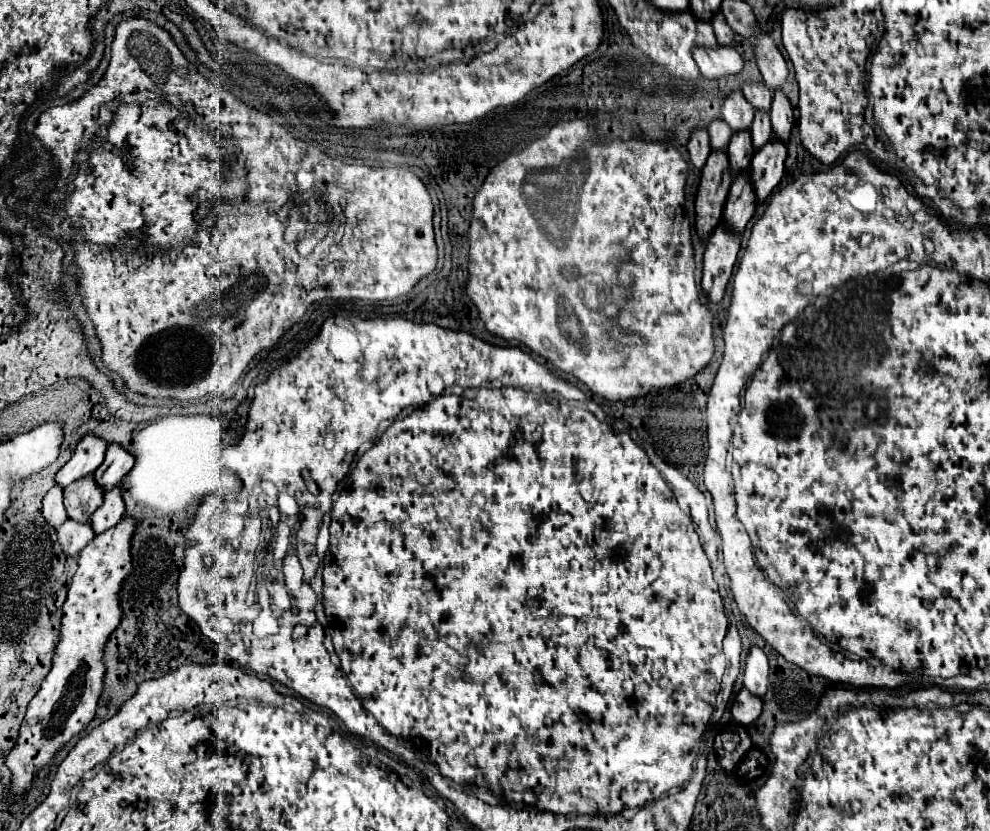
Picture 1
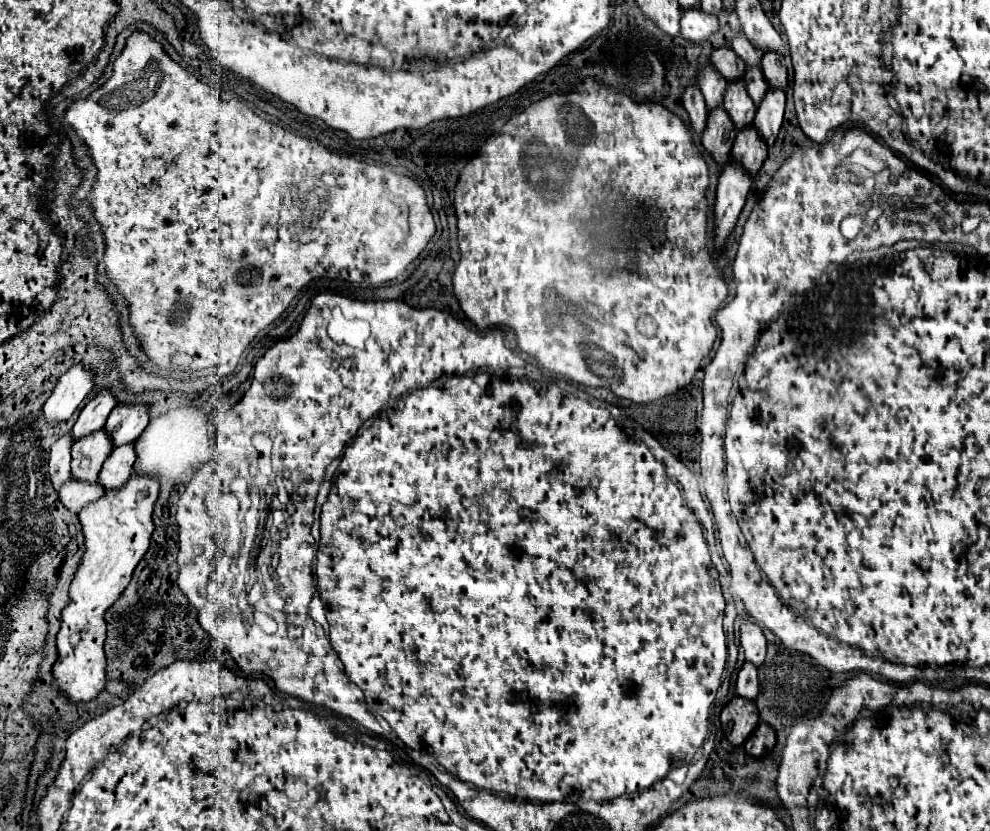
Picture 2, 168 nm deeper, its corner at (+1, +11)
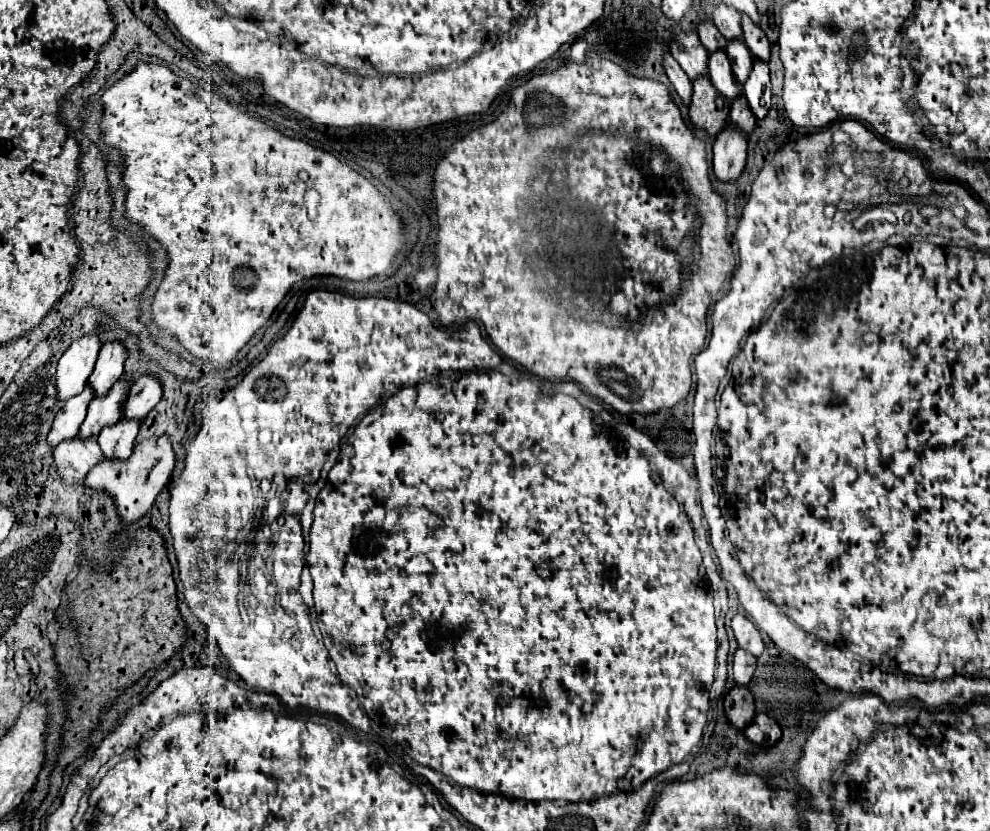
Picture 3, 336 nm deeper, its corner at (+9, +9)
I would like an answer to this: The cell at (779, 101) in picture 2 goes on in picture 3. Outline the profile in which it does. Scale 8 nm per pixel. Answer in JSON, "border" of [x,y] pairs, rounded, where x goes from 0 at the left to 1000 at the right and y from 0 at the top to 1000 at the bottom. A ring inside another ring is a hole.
{"border":[[[762,70],[760,77],[760,91],[756,91],[756,99],[752,99],[752,116],[756,118],[758,130],[766,142],[772,142],[778,130],[778,91],[776,91],[776,77]]]}

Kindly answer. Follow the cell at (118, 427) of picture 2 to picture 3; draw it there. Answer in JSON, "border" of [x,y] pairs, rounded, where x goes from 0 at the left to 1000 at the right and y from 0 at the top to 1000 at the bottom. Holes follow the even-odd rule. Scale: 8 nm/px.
{"border":[[[143,450],[135,462],[133,469],[125,484],[125,503],[145,503],[164,479],[164,465],[162,457]]]}

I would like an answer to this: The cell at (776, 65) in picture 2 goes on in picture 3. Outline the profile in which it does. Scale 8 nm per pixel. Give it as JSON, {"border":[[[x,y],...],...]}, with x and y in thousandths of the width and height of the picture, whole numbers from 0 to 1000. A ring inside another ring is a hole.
{"border":[[[749,17],[749,36],[752,36],[752,51],[758,58],[760,67],[776,75],[778,72],[776,46],[774,46],[774,41],[754,17]]]}

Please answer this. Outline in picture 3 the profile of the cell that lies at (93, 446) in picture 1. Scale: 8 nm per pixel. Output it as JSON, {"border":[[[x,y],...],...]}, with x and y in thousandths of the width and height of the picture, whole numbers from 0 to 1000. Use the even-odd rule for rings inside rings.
{"border":[[[121,409],[103,414],[99,433],[97,433],[97,443],[95,443],[93,452],[89,455],[89,462],[93,465],[97,477],[107,474],[113,467],[113,462],[121,455],[121,450],[125,450],[127,431],[129,431],[127,416]]]}

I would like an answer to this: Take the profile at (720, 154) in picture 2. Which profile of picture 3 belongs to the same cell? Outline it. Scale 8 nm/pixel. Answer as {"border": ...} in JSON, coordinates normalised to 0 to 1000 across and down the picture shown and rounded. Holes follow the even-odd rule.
{"border":[[[707,94],[707,99],[699,99],[699,103],[697,147],[711,154],[717,164],[723,164],[735,147],[737,123],[719,103],[717,94]]]}

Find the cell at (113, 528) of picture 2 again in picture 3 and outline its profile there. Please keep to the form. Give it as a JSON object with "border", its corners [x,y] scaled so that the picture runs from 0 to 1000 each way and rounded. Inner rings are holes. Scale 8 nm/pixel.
{"border":[[[164,522],[160,527],[147,527],[139,532],[127,554],[117,554],[109,556],[109,551],[101,551],[101,561],[95,561],[87,578],[87,587],[97,587],[97,590],[107,590],[119,606],[119,616],[125,626],[125,633],[141,626],[156,606],[158,597],[164,592],[168,580],[172,578],[172,570],[178,558],[178,546],[172,532],[172,525]]]}

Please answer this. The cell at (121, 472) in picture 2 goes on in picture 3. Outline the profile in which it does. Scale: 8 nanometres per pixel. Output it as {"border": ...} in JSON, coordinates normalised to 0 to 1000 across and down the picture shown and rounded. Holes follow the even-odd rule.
{"border":[[[121,503],[121,508],[107,513],[101,525],[99,534],[107,551],[129,551],[133,546],[135,529],[141,520],[143,505],[141,503]]]}

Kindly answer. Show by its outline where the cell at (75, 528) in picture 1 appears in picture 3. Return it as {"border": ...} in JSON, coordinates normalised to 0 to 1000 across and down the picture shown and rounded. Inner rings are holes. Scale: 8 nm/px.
{"border":[[[77,522],[75,527],[69,527],[61,534],[61,539],[55,542],[55,554],[61,566],[61,575],[71,582],[83,580],[87,570],[93,566],[93,561],[99,558],[101,549],[103,546],[97,525],[81,527]]]}

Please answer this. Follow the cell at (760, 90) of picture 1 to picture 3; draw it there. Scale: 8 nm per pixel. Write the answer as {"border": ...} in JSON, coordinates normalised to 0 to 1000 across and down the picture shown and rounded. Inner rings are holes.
{"border":[[[725,5],[719,14],[719,24],[725,31],[725,36],[733,43],[733,46],[747,46],[749,43],[749,34],[747,34],[747,14],[739,12],[737,7]]]}

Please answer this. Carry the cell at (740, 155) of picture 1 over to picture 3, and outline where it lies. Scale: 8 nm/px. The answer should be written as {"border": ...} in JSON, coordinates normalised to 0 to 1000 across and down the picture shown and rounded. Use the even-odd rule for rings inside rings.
{"border":[[[723,60],[723,65],[715,67],[715,89],[721,103],[725,106],[725,111],[731,113],[735,120],[749,113],[749,101],[743,99],[731,60]]]}

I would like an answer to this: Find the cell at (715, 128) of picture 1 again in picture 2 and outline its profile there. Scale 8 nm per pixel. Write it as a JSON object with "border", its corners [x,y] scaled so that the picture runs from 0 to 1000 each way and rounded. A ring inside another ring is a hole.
{"border":[[[715,77],[707,89],[707,108],[713,118],[715,132],[729,128],[731,111],[733,111],[733,99],[725,91],[725,87],[719,82],[719,77]]]}

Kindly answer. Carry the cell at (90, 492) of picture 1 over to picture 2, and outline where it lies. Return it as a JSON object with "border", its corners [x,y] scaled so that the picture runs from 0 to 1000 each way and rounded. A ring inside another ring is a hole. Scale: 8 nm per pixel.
{"border":[[[103,517],[73,534],[73,575],[81,580],[97,580],[105,554],[113,544],[113,529]]]}

